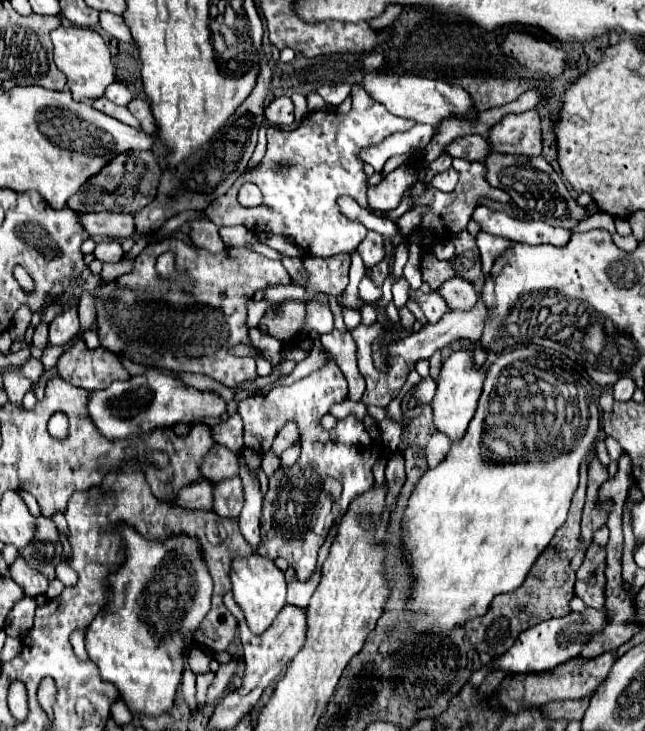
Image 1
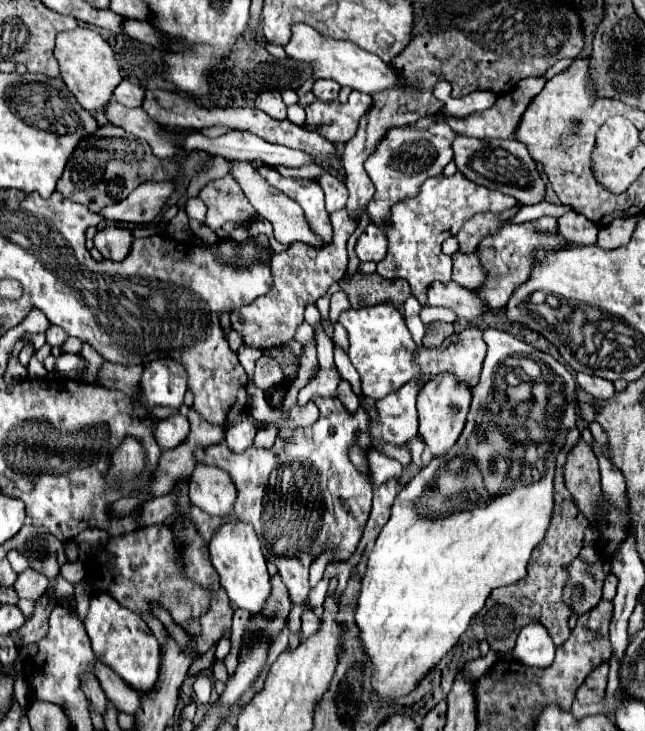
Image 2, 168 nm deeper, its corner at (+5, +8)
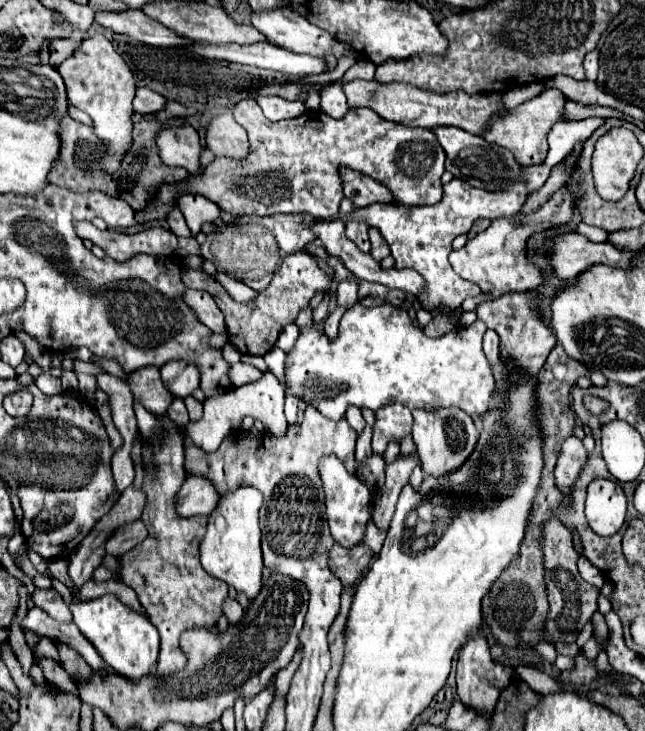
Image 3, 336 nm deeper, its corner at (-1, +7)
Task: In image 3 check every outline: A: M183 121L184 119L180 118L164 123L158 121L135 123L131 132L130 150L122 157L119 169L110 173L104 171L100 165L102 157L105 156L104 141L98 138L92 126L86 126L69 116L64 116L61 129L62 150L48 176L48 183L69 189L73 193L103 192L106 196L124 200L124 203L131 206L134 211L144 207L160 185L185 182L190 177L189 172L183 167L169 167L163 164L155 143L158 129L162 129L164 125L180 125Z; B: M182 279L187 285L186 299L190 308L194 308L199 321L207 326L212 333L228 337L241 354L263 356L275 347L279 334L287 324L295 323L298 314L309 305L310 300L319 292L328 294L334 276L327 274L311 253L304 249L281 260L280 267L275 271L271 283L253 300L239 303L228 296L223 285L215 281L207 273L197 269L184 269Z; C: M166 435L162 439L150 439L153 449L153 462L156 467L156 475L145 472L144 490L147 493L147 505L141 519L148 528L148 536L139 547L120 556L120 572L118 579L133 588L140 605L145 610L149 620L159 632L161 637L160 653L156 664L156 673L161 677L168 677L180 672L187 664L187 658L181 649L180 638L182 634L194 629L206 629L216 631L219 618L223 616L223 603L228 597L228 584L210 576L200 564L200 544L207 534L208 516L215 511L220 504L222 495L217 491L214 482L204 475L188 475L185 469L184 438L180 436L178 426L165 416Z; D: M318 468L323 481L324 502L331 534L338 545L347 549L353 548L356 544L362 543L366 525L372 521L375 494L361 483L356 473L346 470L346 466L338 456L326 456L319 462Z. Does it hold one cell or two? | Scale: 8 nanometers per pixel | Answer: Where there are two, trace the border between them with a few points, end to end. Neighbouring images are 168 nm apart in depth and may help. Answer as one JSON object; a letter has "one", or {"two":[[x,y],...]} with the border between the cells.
{"A":"one","B":{"two":[[188,289],[202,289],[208,291],[214,297],[215,303],[223,314],[228,336]]},"C":{"two":[[188,475],[177,492],[175,506],[182,515],[203,514],[207,517]]},"D":"one"}

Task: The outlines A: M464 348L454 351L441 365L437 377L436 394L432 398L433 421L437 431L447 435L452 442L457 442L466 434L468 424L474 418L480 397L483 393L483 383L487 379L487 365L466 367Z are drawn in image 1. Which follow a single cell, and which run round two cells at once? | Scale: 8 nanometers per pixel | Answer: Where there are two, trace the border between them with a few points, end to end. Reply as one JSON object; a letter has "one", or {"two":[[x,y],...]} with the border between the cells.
{"A":"one"}

